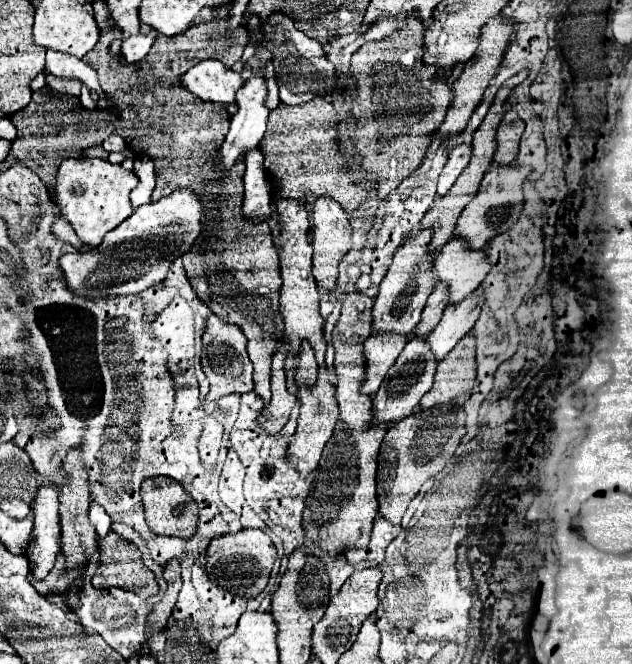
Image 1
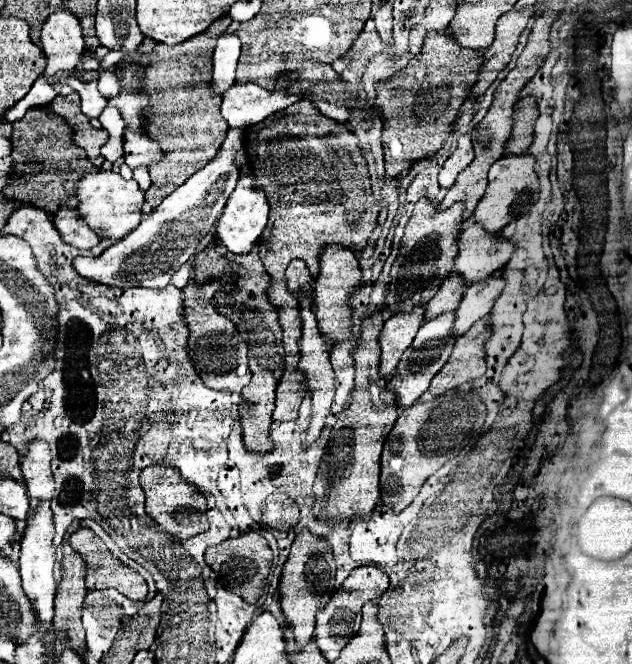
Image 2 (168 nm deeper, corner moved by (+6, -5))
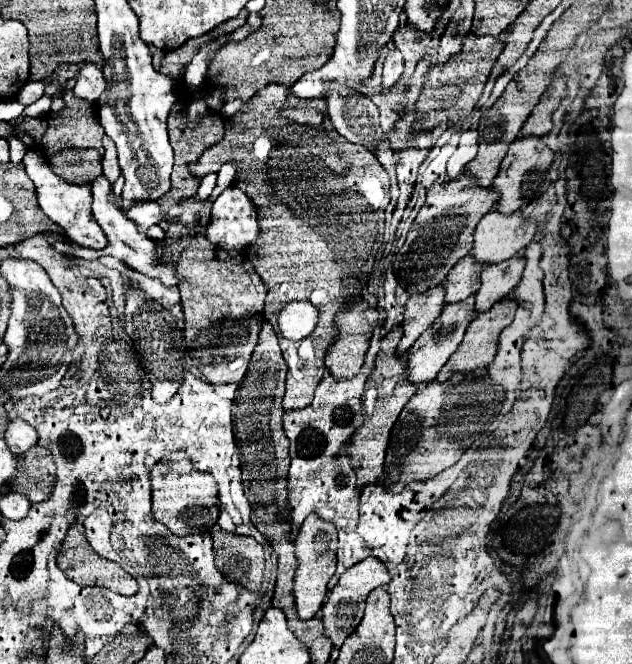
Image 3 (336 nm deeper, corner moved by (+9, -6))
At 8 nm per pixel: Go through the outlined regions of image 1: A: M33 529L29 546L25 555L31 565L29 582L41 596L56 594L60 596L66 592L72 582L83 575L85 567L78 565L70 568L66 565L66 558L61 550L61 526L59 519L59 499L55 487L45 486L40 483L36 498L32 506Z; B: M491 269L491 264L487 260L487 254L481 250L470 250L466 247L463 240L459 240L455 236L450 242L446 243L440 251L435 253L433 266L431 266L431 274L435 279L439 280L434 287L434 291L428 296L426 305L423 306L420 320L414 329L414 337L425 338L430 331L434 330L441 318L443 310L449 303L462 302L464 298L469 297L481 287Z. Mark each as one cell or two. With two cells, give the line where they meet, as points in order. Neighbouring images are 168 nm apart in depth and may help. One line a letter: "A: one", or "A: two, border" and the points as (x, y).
A: two, border (60, 548), (57, 551), (53, 565), (45, 576), (38, 578), (32, 570)
B: two, border (439, 281), (443, 281), (446, 285), (446, 299), (449, 302)

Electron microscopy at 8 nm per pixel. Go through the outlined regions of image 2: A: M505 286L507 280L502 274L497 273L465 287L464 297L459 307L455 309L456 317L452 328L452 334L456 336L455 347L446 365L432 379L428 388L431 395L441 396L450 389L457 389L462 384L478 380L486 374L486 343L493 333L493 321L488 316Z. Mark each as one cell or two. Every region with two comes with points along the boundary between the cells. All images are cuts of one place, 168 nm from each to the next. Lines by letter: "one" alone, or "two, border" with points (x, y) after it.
A: two, border (487, 317), (480, 318), (474, 322), (456, 338)

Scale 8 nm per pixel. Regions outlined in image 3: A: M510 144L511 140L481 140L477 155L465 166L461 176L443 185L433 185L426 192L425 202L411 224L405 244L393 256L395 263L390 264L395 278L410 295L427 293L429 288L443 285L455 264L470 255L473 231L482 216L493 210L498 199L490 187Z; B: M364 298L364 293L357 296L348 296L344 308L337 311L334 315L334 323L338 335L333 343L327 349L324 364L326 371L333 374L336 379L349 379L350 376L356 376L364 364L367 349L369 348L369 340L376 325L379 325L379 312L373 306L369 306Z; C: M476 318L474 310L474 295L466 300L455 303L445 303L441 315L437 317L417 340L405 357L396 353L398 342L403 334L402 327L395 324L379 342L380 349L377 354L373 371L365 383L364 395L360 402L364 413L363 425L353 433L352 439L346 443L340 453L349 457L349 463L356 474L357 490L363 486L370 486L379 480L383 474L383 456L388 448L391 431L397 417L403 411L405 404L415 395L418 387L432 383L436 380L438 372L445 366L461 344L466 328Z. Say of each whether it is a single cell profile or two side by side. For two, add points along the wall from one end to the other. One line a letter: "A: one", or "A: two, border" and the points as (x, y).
A: two, border (464, 173), (468, 172), (482, 187), (489, 187)
B: one
C: two, border (404, 357), (406, 363), (404, 376), (417, 387)

